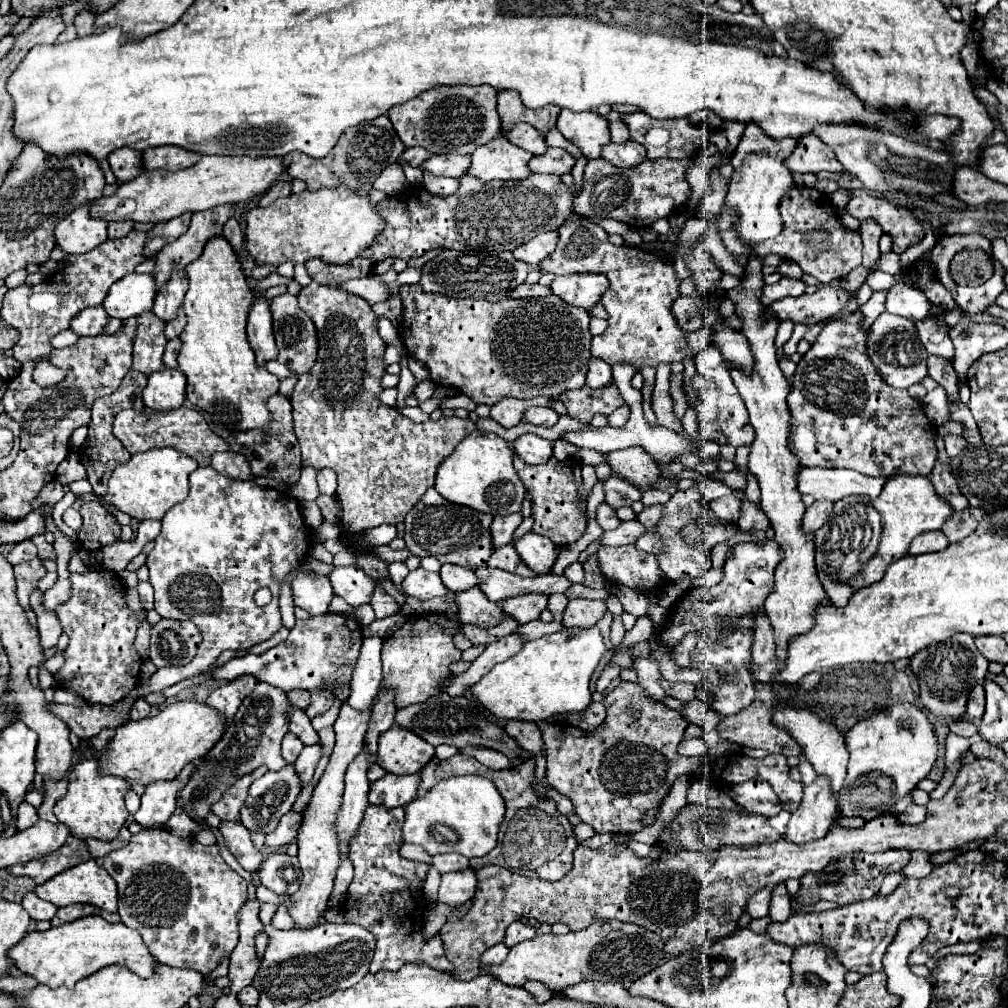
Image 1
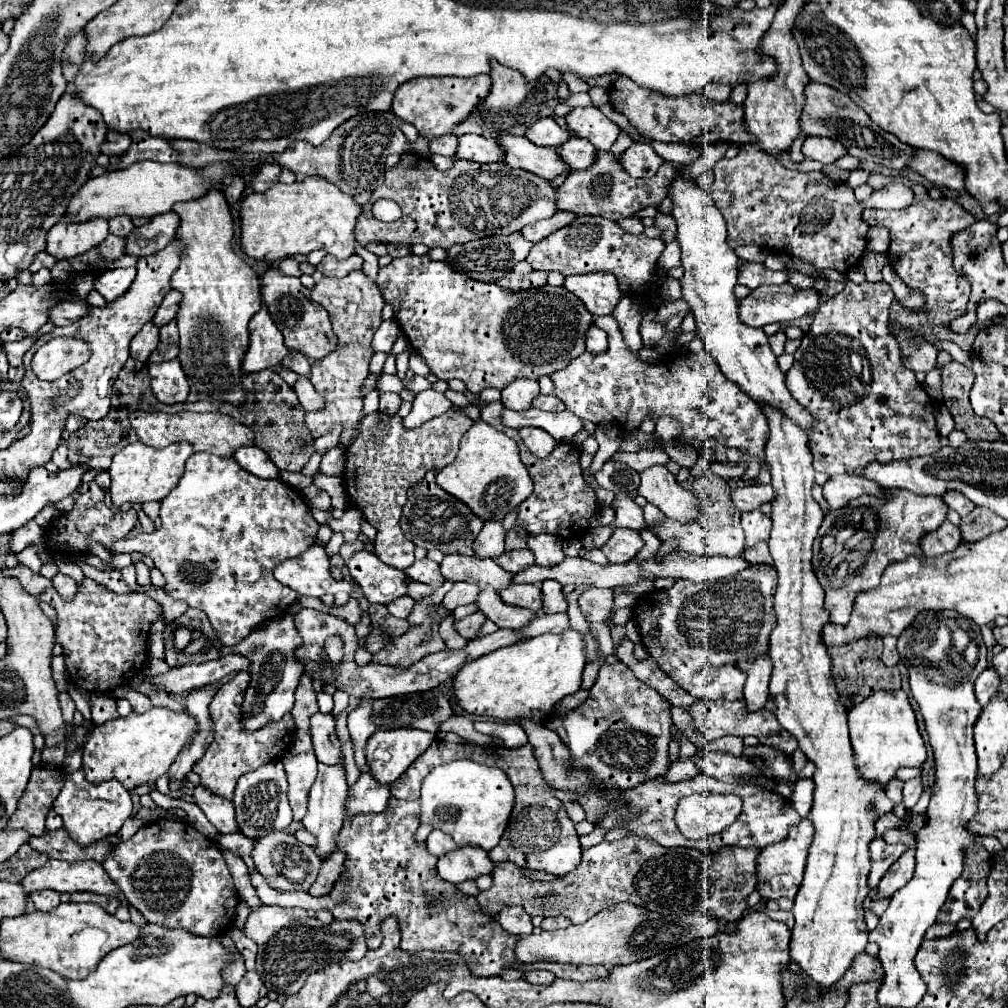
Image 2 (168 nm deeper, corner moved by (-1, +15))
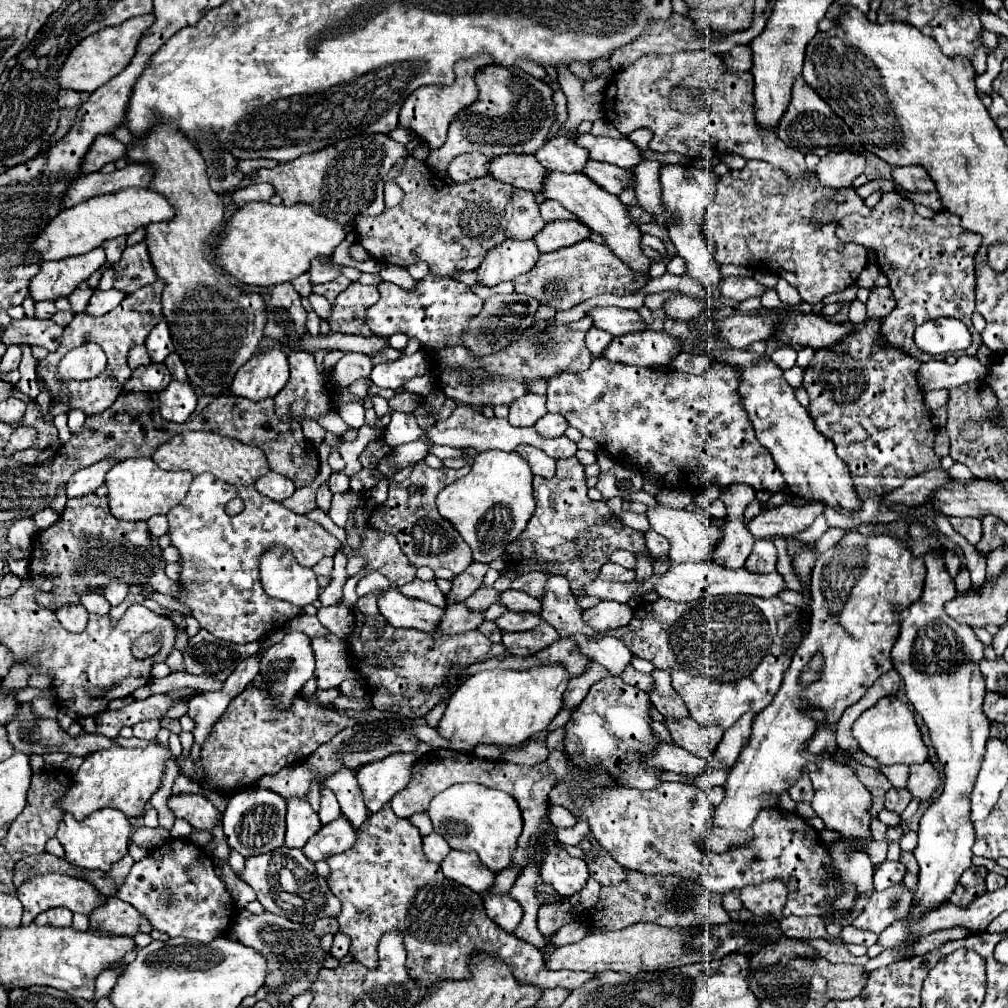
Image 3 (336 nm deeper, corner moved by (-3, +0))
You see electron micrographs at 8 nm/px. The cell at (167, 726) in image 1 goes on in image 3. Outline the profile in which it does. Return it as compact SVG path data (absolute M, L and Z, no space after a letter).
M151 742L145 748L113 746L107 750L97 750L85 758L79 772L75 774L75 784L69 788L69 792L59 802L59 806L65 812L71 812L77 820L105 806L119 808L129 818L141 816L145 810L145 804L161 788L165 766L171 758L173 758L173 752L169 744L163 746L161 742Z

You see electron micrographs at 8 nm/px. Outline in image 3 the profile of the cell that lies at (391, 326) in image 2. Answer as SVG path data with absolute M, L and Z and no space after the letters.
M419 350L411 356L403 355L399 360L393 362L381 362L373 366L371 382L379 388L401 388L407 380L415 376L423 376L429 372L429 362L423 350Z

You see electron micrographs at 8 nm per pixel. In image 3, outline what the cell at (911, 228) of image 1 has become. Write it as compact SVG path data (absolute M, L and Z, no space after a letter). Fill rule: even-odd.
M893 190L881 196L867 218L861 214L845 216L837 224L837 236L845 242L861 244L877 254L879 268L889 278L889 288L897 304L881 322L881 334L893 348L905 350L921 362L923 358L933 358L915 346L915 328L935 318L957 318L963 320L973 334L969 356L975 356L981 346L981 336L971 326L971 314L975 312L975 254L983 240L981 234L967 232L961 226L959 216L949 210L941 210L937 220L921 218L915 212L915 204L899 190ZM897 204L901 206L901 212L893 210Z

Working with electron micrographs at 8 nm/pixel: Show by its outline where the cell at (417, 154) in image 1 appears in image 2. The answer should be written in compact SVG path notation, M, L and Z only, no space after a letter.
M443 135L443 137L437 137L431 141L429 149L431 153L437 153L437 155L445 155L445 157L455 157L455 149L459 147L457 143L457 135Z

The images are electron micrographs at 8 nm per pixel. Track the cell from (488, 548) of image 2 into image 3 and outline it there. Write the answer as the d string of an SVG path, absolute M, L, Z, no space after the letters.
M473 562L465 572L461 572L459 576L453 578L453 588L451 592L447 594L447 604L451 602L463 602L465 598L469 598L481 584L483 576L487 574L489 570L489 564L483 564L483 562Z

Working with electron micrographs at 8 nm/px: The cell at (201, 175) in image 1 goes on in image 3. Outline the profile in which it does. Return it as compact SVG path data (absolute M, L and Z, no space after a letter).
M125 188L113 194L89 198L87 202L63 210L49 222L47 230L41 232L39 238L33 242L33 252L39 252L43 260L61 260L67 256L85 254L101 246L105 240L131 234L137 228L145 228L149 224L173 218L175 218L173 204L159 192L153 192L151 188Z

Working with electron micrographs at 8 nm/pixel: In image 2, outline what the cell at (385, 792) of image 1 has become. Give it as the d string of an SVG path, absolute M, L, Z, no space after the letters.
M363 773L347 797L347 817L359 813L381 813L389 801L389 787L379 785L369 773Z

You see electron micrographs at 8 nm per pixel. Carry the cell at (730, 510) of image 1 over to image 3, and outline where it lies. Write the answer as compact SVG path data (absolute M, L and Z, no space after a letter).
M781 504L763 510L749 522L749 532L755 538L771 538L771 536L795 536L801 530L809 528L813 520L823 514L823 504Z

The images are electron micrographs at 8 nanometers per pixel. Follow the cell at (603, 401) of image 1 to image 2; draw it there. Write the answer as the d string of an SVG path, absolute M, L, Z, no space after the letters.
M613 315L595 317L595 325L609 333L607 353L593 355L593 353L585 351L583 357L577 357L575 361L571 361L571 365L567 365L567 369L561 369L559 373L549 375L553 381L553 387L555 387L555 395L565 403L565 407L571 413L575 413L577 417L589 419L595 425L617 423L625 431L639 429L641 423L649 415L653 415L655 419L665 417L665 415L675 417L681 427L681 433L679 433L681 439L685 439L685 441L719 441L725 447L733 447L733 449L739 449L743 453L757 457L761 461L761 465L767 467L765 457L763 457L763 449L765 449L767 433L769 433L767 417L763 415L759 405L755 401L751 401L751 397L747 397L733 381L723 377L723 373L719 373L719 365L715 365L715 359L711 357L711 353L707 353L707 349L703 349L699 353L683 355L681 363L675 363L675 359L673 359L673 363L664 361L643 363L639 359L639 353L631 351L625 345L623 333Z

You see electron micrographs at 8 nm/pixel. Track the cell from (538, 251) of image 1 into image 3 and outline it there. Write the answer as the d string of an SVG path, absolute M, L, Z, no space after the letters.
M555 220L547 222L541 232L533 238L539 252L553 252L571 244L577 244L585 240L591 234L591 230L581 224L579 220Z

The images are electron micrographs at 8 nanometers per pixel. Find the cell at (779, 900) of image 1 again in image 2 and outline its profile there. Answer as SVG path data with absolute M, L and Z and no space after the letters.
M803 819L797 827L791 827L787 841L769 845L767 849L759 853L757 891L763 899L781 899L781 897L793 899L795 897L803 879L803 869L807 863L807 849L811 845L811 839L813 839L813 825L809 819Z

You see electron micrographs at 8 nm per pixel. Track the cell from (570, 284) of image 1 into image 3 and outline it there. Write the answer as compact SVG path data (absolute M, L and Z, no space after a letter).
M595 306L587 312L593 318L593 326L609 332L611 336L621 336L629 332L641 332L647 328L639 312L615 308L615 306Z

